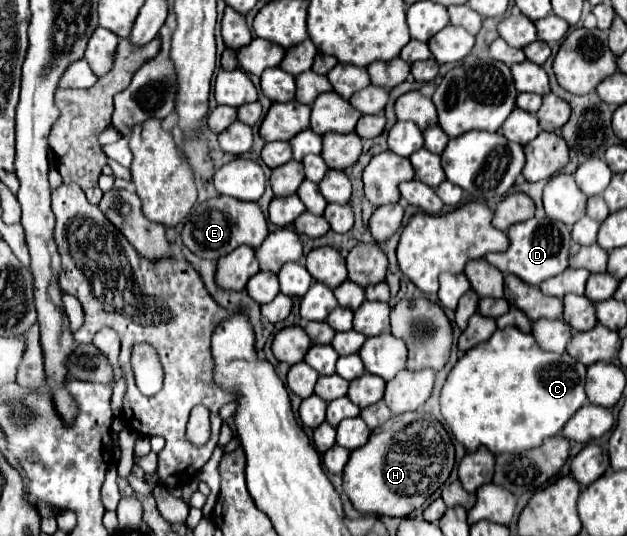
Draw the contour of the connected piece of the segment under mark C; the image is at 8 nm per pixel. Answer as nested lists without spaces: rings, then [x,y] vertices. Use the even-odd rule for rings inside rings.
[[[508,326],[468,350],[450,370],[442,392],[440,412],[454,438],[468,450],[486,446],[492,454],[532,450],[544,438],[556,436],[572,414],[586,404],[586,366],[570,354],[544,352],[532,334]]]

